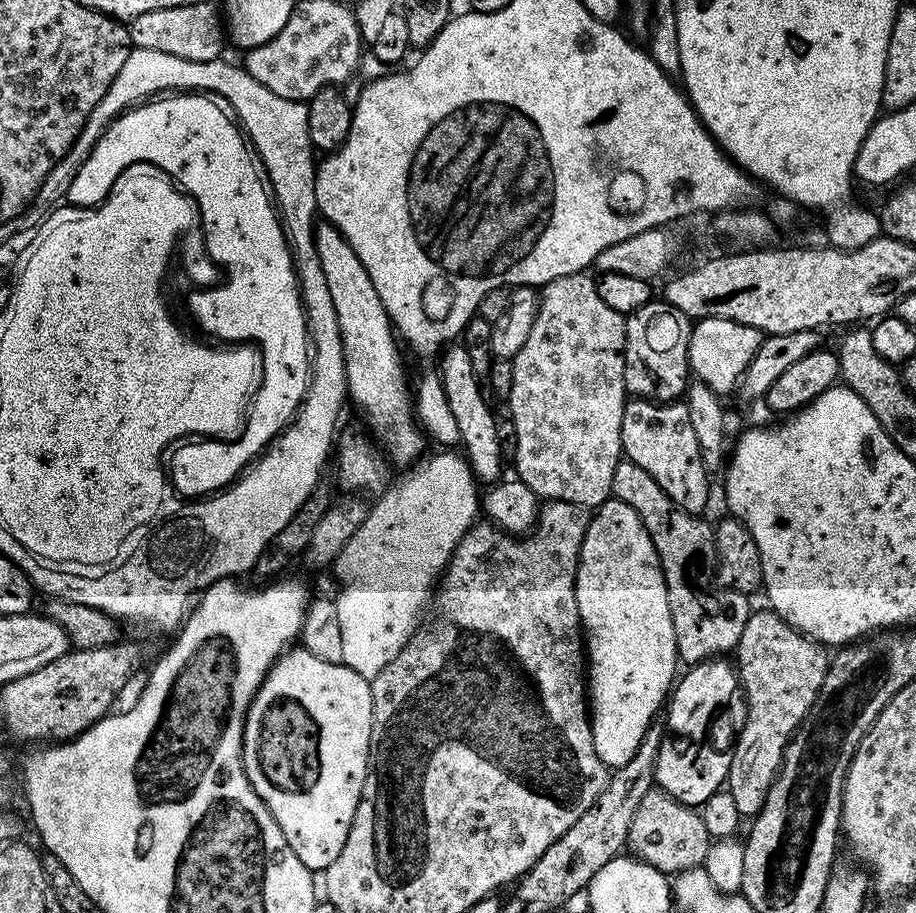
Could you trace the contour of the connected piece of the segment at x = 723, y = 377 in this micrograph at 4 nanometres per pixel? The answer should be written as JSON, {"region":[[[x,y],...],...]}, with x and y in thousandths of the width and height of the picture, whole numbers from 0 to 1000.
{"region":[[[771,348],[754,356],[751,366],[751,402],[763,419],[775,423],[783,432],[791,432],[805,424],[814,401],[828,388],[832,366],[823,357],[810,357],[793,348]]]}

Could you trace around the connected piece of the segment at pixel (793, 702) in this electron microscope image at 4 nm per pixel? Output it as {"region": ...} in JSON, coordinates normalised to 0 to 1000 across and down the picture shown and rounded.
{"region":[[[821,670],[816,673],[813,689],[809,701],[801,711],[802,731],[806,733],[806,749],[810,755],[810,762],[817,766],[817,781],[812,784],[812,794],[807,794],[806,805],[801,811],[799,834],[793,855],[793,866],[801,874],[809,895],[824,896],[834,886],[838,876],[838,869],[843,866],[843,858],[852,846],[852,837],[856,834],[856,825],[860,821],[860,814],[872,800],[874,793],[882,788],[882,780],[889,773],[893,760],[897,756],[897,747],[904,737],[906,722],[901,706],[891,704],[884,697],[872,692],[870,688],[858,682],[848,670]]]}

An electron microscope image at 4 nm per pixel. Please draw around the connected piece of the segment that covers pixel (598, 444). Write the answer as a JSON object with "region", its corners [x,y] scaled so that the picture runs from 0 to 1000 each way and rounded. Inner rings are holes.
{"region":[[[598,318],[588,321],[590,338],[583,348],[583,357],[579,357],[579,370],[570,378],[570,383],[566,383],[563,394],[570,396],[576,404],[571,407],[568,401],[561,402],[561,423],[557,423],[557,432],[552,435],[552,442],[557,450],[557,459],[561,462],[562,470],[566,473],[566,491],[561,501],[563,507],[562,520],[569,528],[581,538],[591,549],[612,548],[630,552],[643,559],[650,559],[655,553],[664,549],[668,543],[668,529],[670,528],[670,515],[675,515],[681,490],[679,488],[679,453],[683,441],[683,430],[681,428],[681,380],[683,379],[683,357],[681,356],[683,347],[675,344],[675,340],[666,340],[662,331],[655,333],[655,346],[651,346],[651,337],[633,337],[638,333],[638,324],[646,324],[646,320],[602,320]],[[603,337],[603,347],[598,350],[594,364],[594,349],[598,346],[598,341]],[[642,504],[659,504],[659,508],[642,508]]]}

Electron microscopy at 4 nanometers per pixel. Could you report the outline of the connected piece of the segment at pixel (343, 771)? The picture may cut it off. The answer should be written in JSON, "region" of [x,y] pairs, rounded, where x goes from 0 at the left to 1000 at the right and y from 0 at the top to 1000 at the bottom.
{"region":[[[331,708],[307,714],[266,783],[269,852],[295,892],[299,892],[299,900],[303,900],[317,931],[343,957],[353,956],[373,935],[373,927],[378,927],[378,913],[382,913],[402,851],[405,798],[405,748],[377,727],[343,721]]]}

